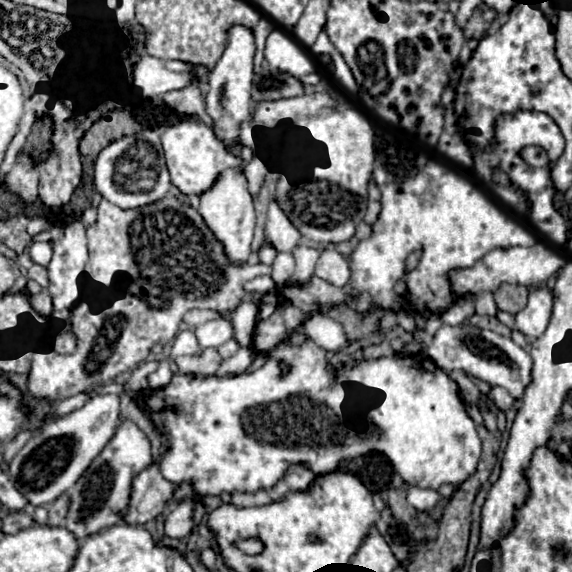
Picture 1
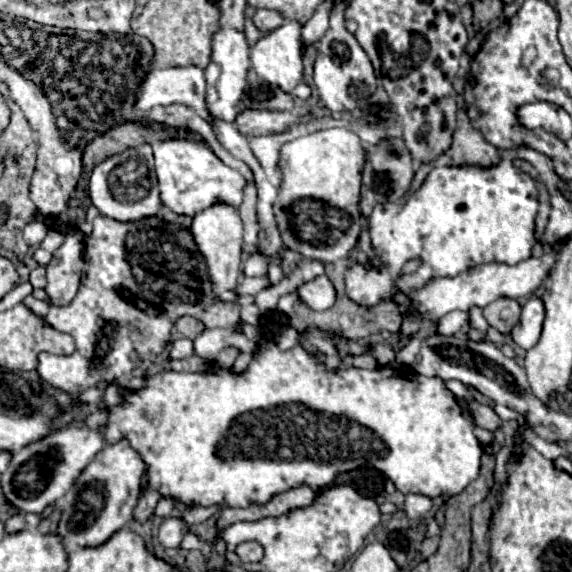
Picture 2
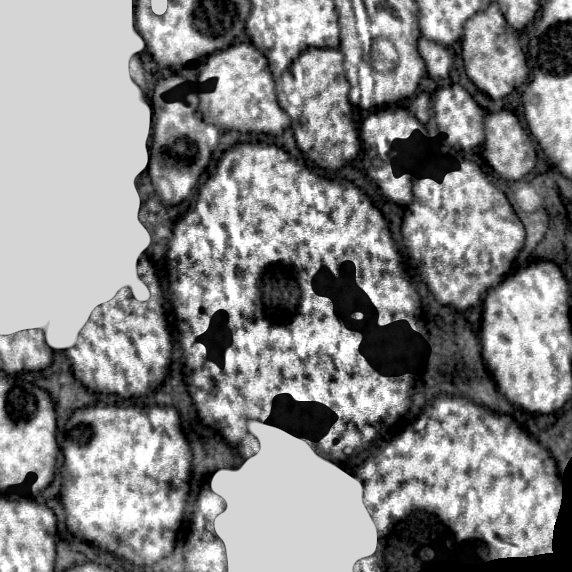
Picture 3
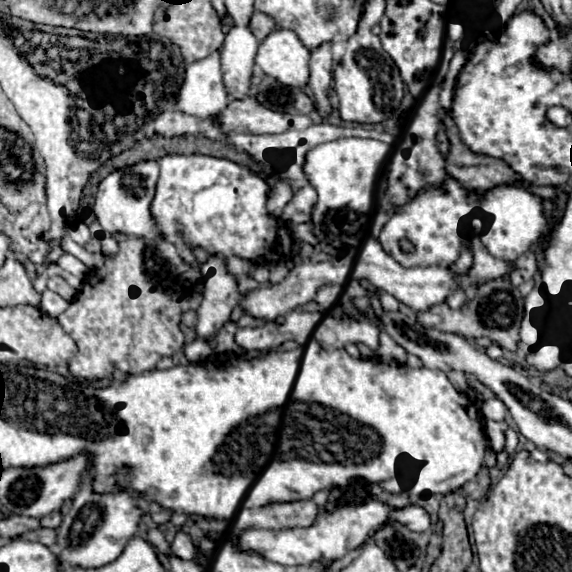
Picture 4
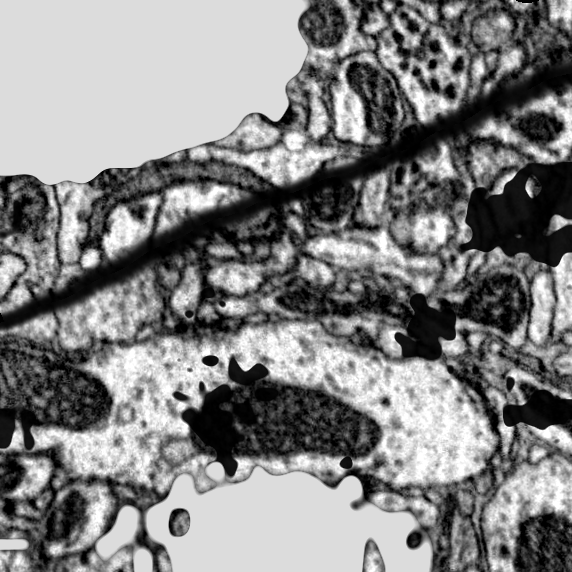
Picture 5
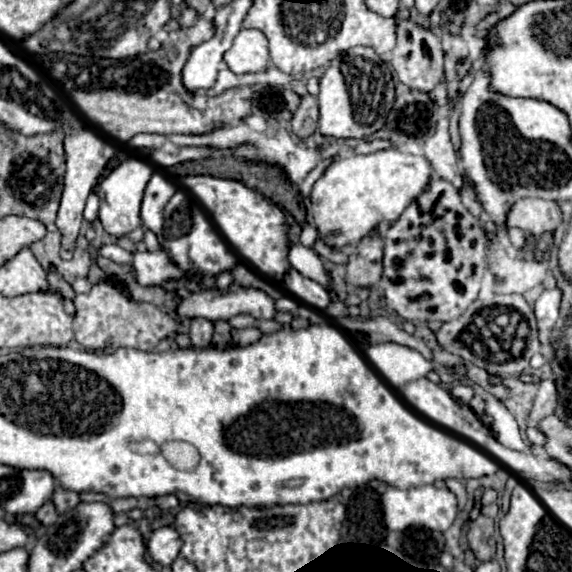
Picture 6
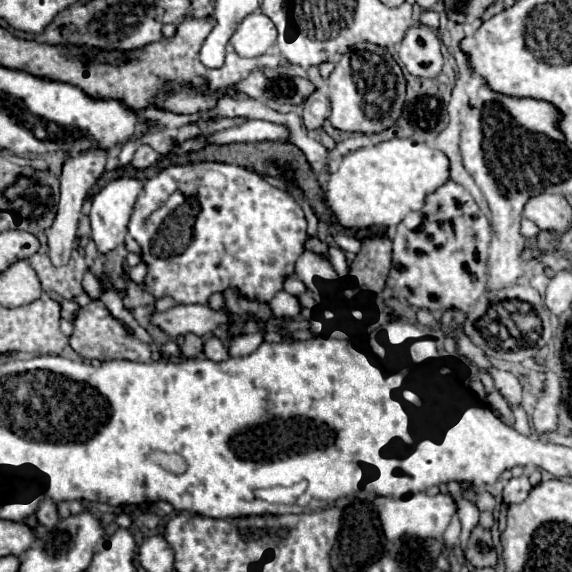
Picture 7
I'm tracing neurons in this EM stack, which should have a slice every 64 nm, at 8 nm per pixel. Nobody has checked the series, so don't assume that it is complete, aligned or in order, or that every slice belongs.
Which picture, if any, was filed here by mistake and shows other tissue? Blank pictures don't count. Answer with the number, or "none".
3

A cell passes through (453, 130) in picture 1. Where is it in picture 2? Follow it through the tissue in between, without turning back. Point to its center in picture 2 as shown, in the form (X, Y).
(468, 147)

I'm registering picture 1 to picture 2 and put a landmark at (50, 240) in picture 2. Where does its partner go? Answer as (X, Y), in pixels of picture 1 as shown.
(54, 235)

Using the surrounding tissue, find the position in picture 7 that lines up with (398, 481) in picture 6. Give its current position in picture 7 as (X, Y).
(390, 492)

